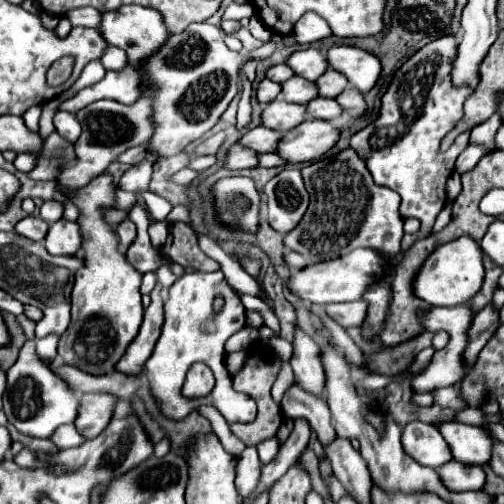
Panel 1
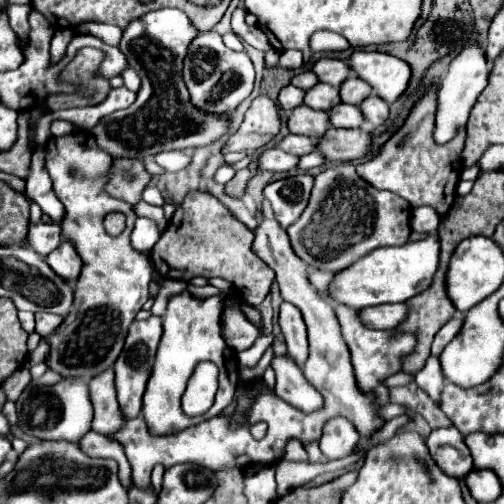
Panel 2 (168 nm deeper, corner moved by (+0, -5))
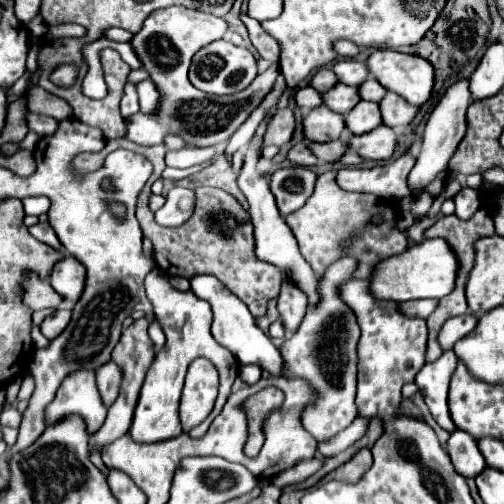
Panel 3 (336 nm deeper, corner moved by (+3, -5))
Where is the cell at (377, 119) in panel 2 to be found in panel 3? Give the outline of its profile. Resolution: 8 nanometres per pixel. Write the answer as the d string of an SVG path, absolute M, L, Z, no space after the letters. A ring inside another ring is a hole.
M387 92L383 96L383 100L379 100L379 108L381 108L381 120L385 126L399 130L405 128L407 124L411 124L413 116L417 114L417 106L407 104L401 96Z

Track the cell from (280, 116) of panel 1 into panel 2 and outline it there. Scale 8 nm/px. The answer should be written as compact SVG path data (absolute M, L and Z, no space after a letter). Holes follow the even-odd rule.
M300 106L294 108L290 118L288 118L288 128L292 134L304 134L304 136L324 136L326 130L330 128L328 112L314 110L310 106Z

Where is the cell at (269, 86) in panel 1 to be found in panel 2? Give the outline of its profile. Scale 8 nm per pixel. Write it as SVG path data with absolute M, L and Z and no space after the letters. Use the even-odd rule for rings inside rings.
M286 86L286 88L282 88L282 92L280 92L280 96L278 96L278 100L280 100L280 106L284 108L284 110L292 110L292 108L296 108L296 106L300 106L300 104L304 104L304 90L302 88L296 88L296 86Z

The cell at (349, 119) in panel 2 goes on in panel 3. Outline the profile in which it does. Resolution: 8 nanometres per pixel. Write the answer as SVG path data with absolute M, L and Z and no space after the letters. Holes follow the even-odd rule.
M359 102L351 112L345 114L345 128L353 134L365 134L381 124L377 102Z

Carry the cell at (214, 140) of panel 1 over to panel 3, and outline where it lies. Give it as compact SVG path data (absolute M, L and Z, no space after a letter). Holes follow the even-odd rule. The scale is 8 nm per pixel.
M277 108L273 112L273 120L269 120L269 128L265 132L263 146L283 146L291 140L291 134L295 130L295 118L289 108Z

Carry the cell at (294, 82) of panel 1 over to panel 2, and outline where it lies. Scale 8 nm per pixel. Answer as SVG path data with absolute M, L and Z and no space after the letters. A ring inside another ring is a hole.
M316 84L316 88L310 88L304 98L304 104L316 110L330 110L340 102L340 88L334 88L330 84Z

